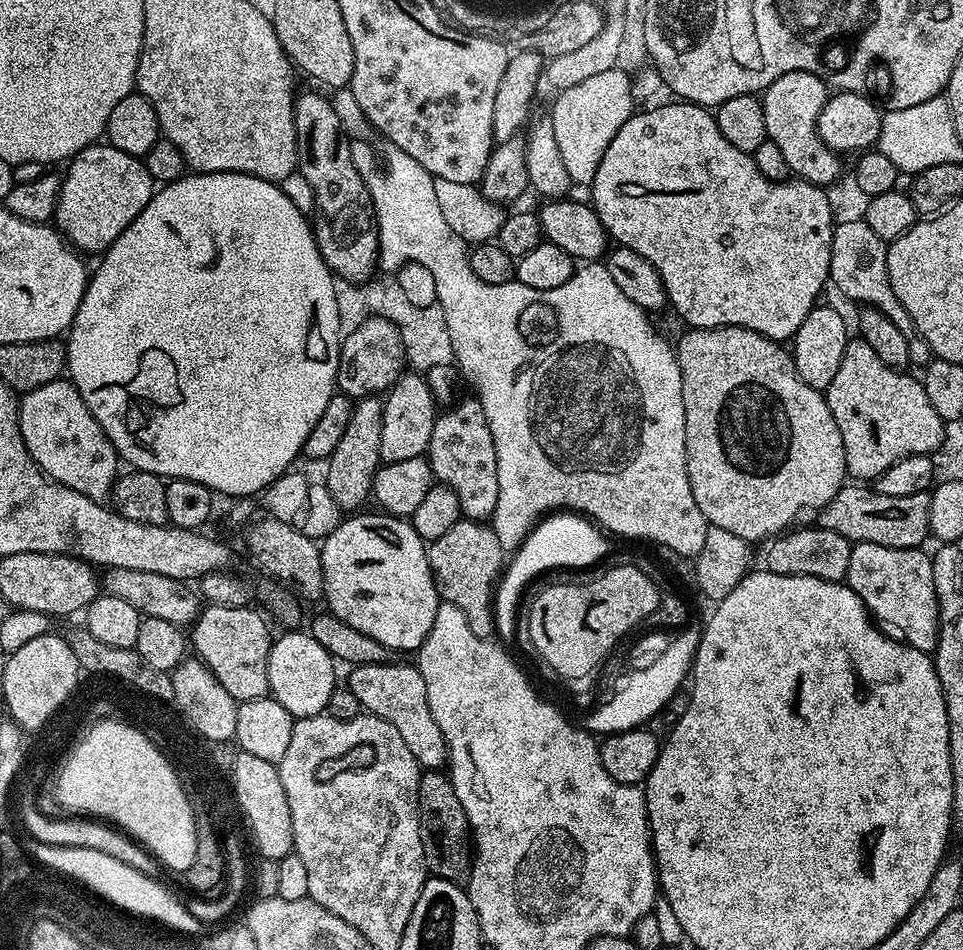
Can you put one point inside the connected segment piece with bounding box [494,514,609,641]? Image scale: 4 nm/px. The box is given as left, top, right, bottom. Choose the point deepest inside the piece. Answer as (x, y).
(561, 541)

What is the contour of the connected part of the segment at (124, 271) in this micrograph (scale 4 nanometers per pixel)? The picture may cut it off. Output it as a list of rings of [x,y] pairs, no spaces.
[[[197,172],[195,174],[185,174],[172,184],[157,187],[153,191],[150,202],[146,202],[142,214],[138,214],[138,218],[134,218],[134,222],[130,222],[130,226],[126,226],[126,230],[122,230],[122,234],[118,234],[118,238],[108,247],[108,251],[99,257],[100,265],[94,268],[91,273],[88,285],[84,291],[84,297],[78,306],[78,314],[74,318],[72,327],[66,333],[66,372],[72,384],[78,390],[78,394],[82,394],[82,402],[86,402],[86,406],[90,406],[90,414],[94,414],[98,426],[102,426],[102,430],[116,448],[117,457],[123,463],[125,460],[128,466],[131,466],[135,471],[149,472],[168,480],[202,482],[202,486],[209,488],[212,493],[220,495],[221,492],[224,496],[230,496],[229,498],[252,498],[255,497],[255,492],[257,494],[263,493],[276,479],[296,464],[294,463],[296,455],[299,457],[303,453],[306,438],[310,438],[310,430],[314,430],[314,426],[318,423],[318,418],[322,418],[322,410],[326,410],[326,402],[330,402],[330,398],[337,391],[336,375],[338,374],[340,346],[342,343],[342,333],[338,320],[338,305],[335,302],[337,281],[334,279],[334,273],[328,269],[322,254],[318,250],[316,234],[309,217],[307,220],[304,216],[307,215],[297,206],[295,200],[290,199],[287,192],[282,191],[279,183],[271,180],[263,180],[257,176],[242,174],[241,172]]]

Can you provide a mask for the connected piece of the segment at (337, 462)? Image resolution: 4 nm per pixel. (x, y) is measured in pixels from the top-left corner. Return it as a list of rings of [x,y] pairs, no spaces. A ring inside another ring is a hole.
[[[379,395],[357,399],[352,405],[350,422],[334,454],[328,457],[329,476],[326,479],[327,495],[342,510],[360,510],[364,503],[369,503],[372,495],[372,478],[380,467],[380,439],[382,438],[382,418],[384,402]]]

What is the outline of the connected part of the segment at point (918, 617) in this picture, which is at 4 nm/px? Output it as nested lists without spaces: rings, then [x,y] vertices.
[[[874,542],[853,544],[846,583],[862,598],[881,632],[914,650],[932,654],[940,637],[940,607],[934,590],[932,556],[924,551],[923,547],[874,546]]]

